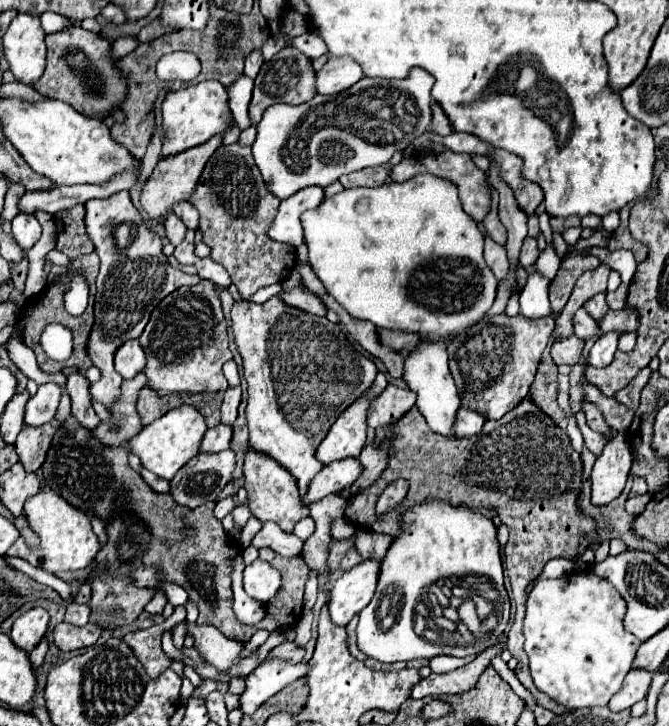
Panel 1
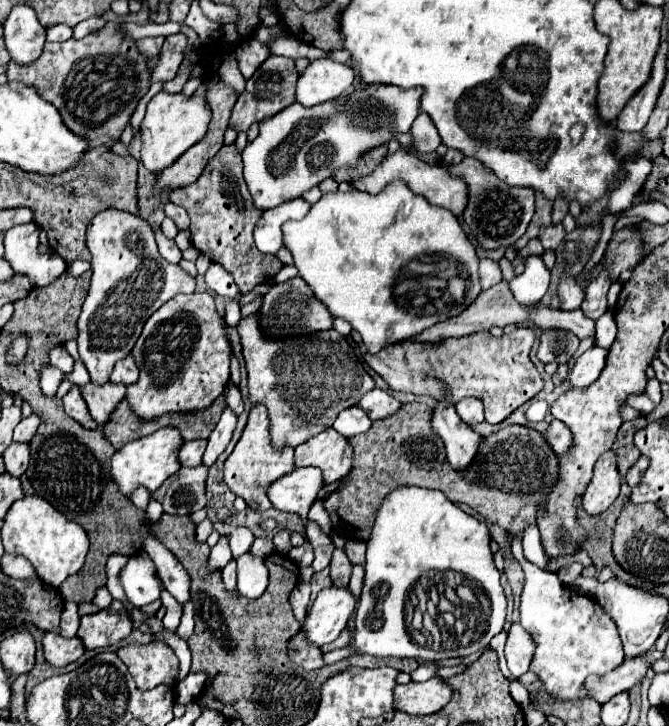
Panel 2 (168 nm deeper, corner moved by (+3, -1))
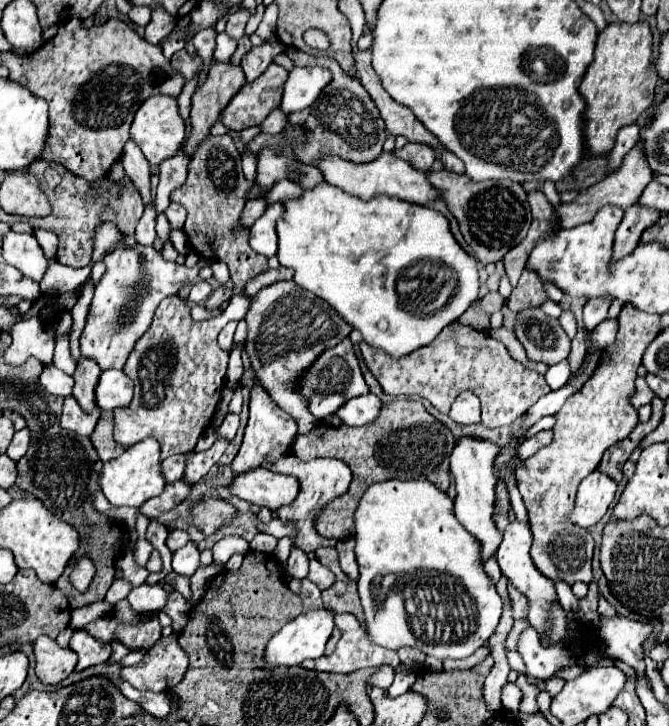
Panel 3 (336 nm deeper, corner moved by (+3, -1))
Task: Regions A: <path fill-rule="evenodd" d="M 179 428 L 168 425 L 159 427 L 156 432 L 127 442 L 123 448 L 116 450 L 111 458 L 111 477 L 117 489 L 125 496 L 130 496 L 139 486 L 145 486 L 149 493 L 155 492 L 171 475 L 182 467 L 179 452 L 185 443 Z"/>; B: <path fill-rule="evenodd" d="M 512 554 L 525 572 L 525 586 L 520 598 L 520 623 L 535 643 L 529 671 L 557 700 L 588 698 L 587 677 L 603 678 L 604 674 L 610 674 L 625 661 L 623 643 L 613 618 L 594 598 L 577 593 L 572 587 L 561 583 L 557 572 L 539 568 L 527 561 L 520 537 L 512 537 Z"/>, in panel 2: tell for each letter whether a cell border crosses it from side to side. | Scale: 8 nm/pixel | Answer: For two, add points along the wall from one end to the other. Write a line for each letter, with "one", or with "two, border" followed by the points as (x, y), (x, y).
A: one
B: one

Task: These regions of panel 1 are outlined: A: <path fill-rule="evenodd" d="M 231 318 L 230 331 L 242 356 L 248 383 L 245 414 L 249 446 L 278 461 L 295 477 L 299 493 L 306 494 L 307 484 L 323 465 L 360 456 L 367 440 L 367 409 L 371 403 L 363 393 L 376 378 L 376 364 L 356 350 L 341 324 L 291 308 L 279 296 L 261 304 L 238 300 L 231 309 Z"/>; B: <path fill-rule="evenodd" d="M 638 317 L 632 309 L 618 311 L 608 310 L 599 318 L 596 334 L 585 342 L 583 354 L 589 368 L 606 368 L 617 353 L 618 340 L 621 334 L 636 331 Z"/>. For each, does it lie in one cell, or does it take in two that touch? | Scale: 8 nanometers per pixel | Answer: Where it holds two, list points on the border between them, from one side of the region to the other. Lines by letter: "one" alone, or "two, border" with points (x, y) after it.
A: two, border (362, 396), (335, 419), (314, 449), (315, 458), (322, 465)
B: two, border (620, 334), (614, 331), (606, 333), (589, 349), (586, 355)

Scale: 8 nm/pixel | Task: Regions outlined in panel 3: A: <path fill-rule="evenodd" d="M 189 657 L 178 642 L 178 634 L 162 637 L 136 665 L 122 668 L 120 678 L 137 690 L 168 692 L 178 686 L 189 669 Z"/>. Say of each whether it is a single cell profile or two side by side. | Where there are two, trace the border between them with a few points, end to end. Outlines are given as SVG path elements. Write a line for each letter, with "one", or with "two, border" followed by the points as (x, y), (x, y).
A: one

